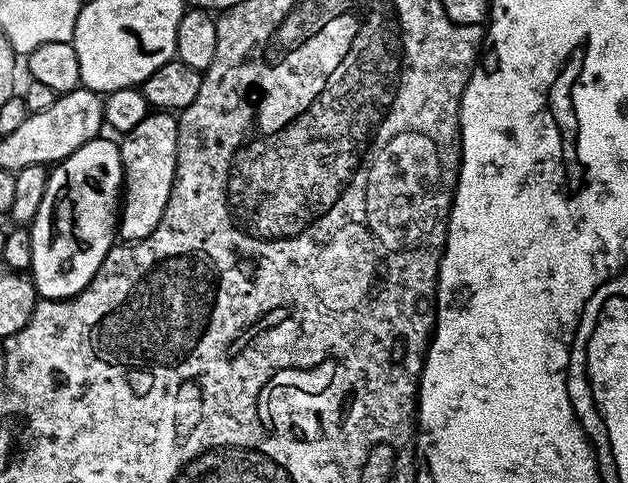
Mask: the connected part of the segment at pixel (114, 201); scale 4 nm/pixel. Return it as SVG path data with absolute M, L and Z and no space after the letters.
M99 144L82 145L50 170L45 199L41 199L41 207L29 226L32 237L29 276L40 298L62 301L64 297L76 297L95 278L105 255L116 244L123 164L118 144Z

